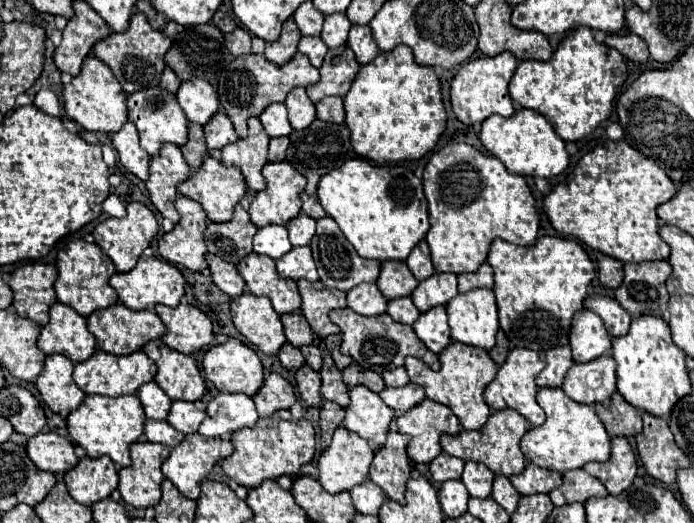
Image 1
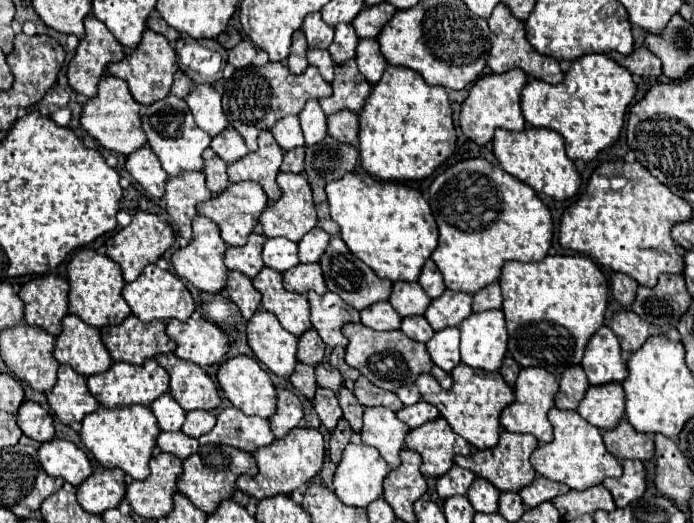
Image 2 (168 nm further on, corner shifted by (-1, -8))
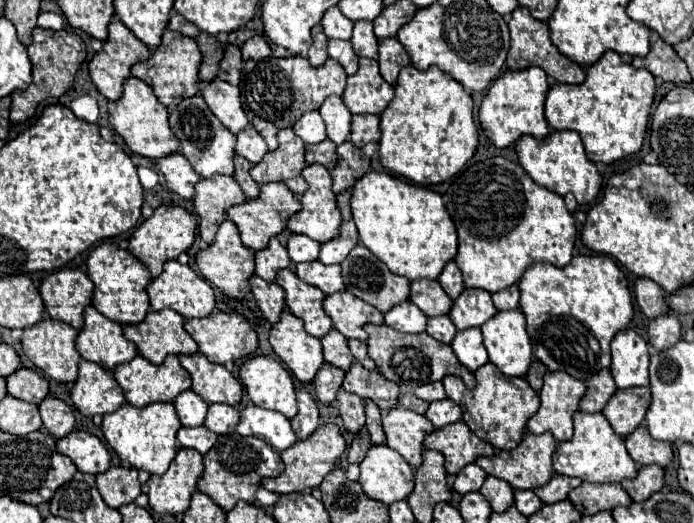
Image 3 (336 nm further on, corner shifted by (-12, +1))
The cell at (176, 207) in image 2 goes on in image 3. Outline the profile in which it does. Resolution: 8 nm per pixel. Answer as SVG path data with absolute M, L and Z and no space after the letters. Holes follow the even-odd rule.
M214 176L212 180L200 180L196 186L194 208L200 218L200 236L208 244L214 242L218 226L226 218L226 210L236 204L244 204L248 198L240 192L240 186L230 176Z

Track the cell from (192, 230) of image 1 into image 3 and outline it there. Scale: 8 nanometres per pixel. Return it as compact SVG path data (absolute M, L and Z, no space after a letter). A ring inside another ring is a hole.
M224 220L224 224L220 224L218 234L216 234L216 242L210 244L206 250L198 252L196 264L198 264L200 274L210 284L218 286L226 296L230 296L234 300L242 300L250 292L248 280L254 276L254 252L244 248L244 244L238 236L238 228L230 220Z

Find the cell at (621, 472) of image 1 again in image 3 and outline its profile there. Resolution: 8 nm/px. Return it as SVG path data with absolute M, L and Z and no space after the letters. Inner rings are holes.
M656 466L640 468L638 476L632 478L632 480L624 480L622 486L624 486L624 490L630 494L630 498L634 502L648 500L654 492L662 490L662 486L664 486L664 470L656 468Z

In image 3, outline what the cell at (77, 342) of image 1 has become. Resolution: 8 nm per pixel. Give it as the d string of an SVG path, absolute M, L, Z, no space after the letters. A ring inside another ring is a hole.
M94 306L84 310L84 328L76 338L76 348L84 360L104 368L116 368L138 356L136 344L124 340L122 326L102 316Z

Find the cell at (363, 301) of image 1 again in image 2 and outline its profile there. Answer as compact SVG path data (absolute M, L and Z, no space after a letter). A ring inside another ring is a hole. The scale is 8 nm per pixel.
M379 301L361 311L361 323L375 331L391 331L399 329L401 315L397 315L387 301Z

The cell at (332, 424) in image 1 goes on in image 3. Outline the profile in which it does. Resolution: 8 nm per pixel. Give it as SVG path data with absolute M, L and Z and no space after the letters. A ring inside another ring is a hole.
M362 428L360 436L354 436L354 442L352 442L350 450L348 450L348 462L350 462L350 464L360 464L360 462L364 460L366 452L370 450L370 446L372 446L370 434L368 434L366 428Z

